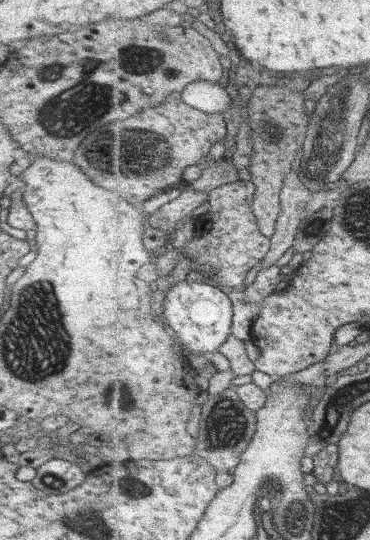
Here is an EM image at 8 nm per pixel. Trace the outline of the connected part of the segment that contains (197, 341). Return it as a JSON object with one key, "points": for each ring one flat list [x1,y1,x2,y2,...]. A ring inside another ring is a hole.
{"points":[[180,282,176,284,168,296,162,301,161,315,166,324,173,329,176,336,180,336,184,350,190,350,192,354,208,356,218,350,224,342,227,342,232,328,232,302,223,288,208,284,190,284]]}

